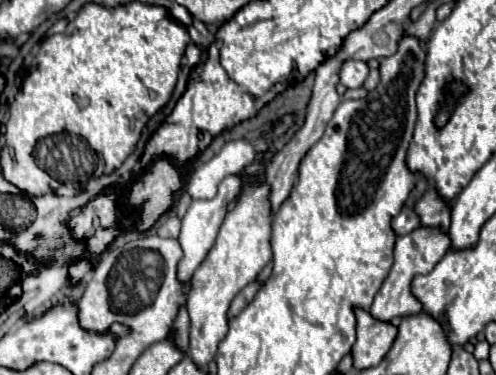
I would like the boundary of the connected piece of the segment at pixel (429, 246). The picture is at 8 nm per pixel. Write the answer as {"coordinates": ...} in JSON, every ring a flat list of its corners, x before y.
{"coordinates":[[418,227,410,235,398,237,396,243,394,243,394,265,392,265,388,277,384,279,380,291,374,297,370,315,374,319,386,321,386,323,390,323,394,317,418,315,422,309,420,309,420,303,416,301,416,297,412,297,412,293,410,293,410,283,412,283,414,275,430,273,434,269,434,265,444,257,444,253,448,249,450,249,448,235,442,233,440,229,432,229,432,227]]}

